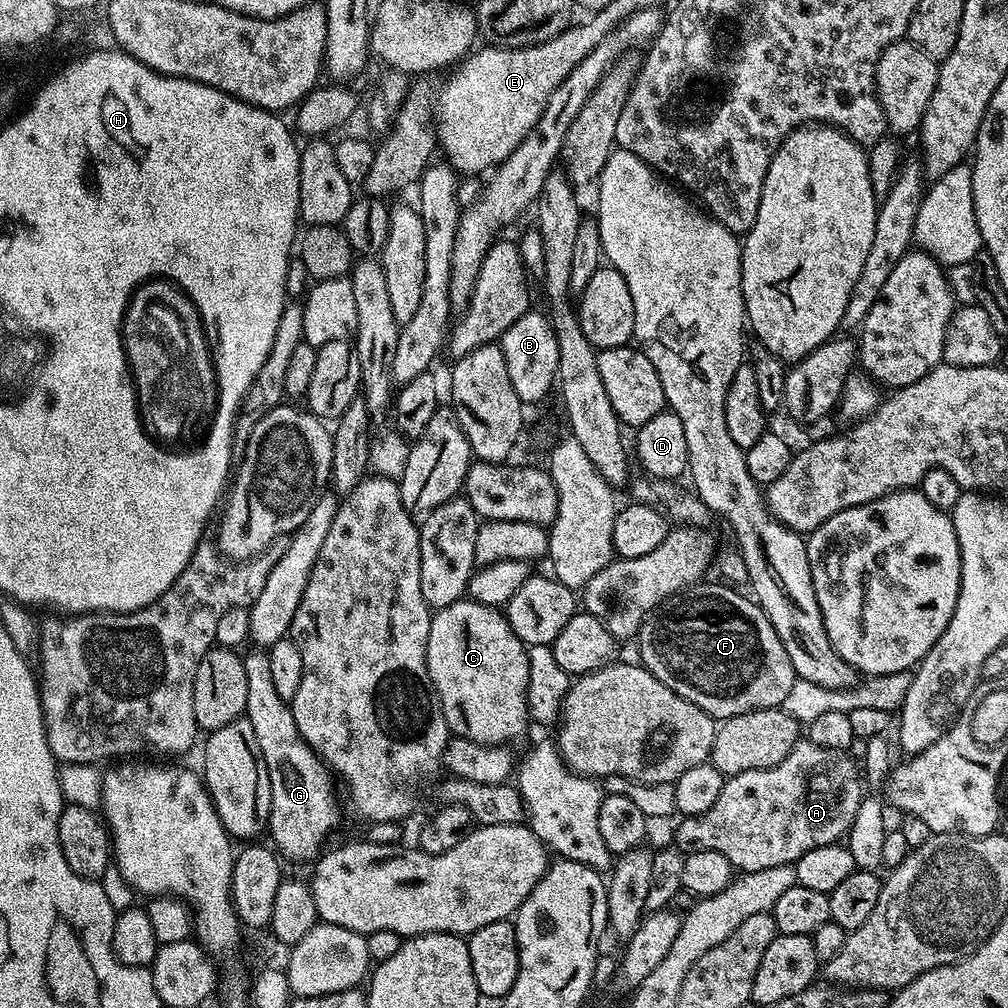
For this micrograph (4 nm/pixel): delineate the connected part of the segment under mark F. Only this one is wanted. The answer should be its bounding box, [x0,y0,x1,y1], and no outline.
[638,582,798,721]

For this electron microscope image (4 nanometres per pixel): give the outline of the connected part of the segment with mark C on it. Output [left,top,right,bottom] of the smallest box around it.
[426,598,530,746]

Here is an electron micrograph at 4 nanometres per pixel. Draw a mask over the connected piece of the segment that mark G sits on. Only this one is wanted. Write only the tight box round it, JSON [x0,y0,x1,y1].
[244,650,340,861]

